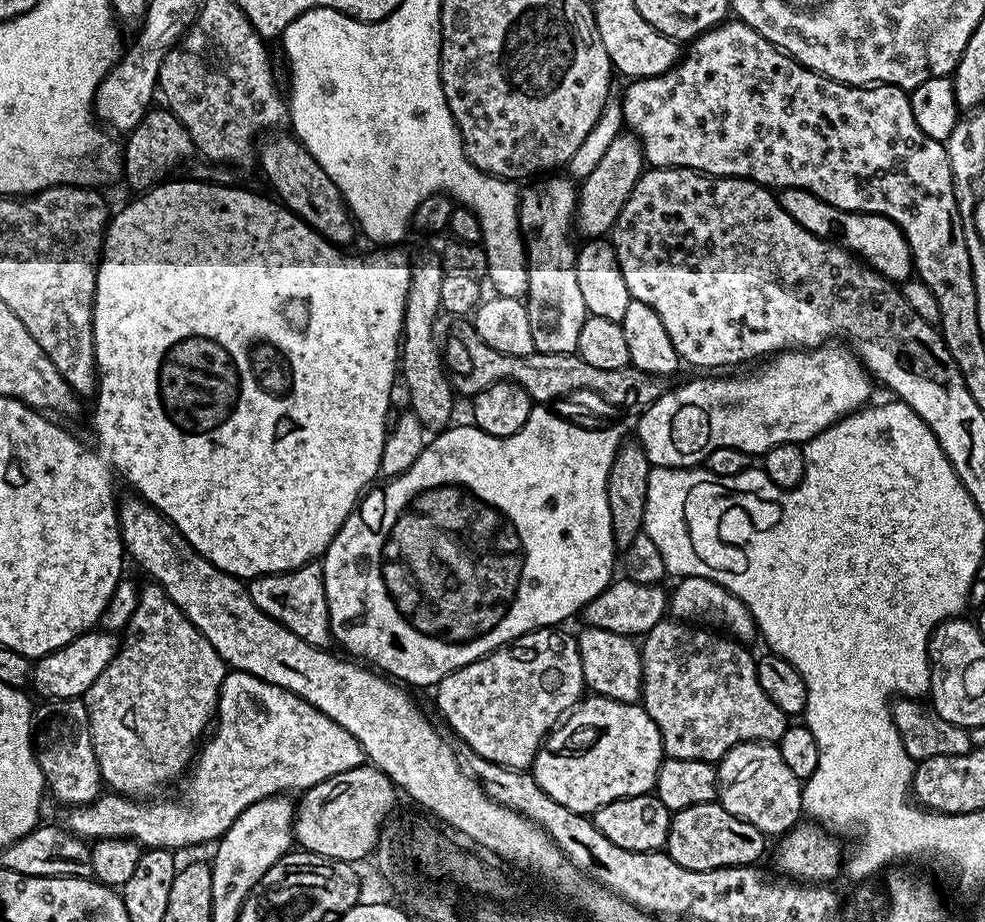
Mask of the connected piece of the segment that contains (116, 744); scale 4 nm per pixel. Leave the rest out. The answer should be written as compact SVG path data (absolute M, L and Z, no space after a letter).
M148 582L140 588L140 601L134 610L134 618L130 618L124 638L110 666L98 674L83 701L88 707L88 729L92 731L101 781L107 787L109 784L113 793L140 798L143 792L152 792L189 771L194 760L194 749L201 743L216 716L226 665L214 646L210 646L208 639L155 582Z

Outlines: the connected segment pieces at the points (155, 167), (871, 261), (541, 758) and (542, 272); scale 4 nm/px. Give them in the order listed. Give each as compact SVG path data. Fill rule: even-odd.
M164 106L153 107L149 110L136 128L127 133L128 141L122 144L122 176L128 179L132 188L137 188L137 193L143 194L149 188L167 181L173 175L172 172L183 160L197 155L196 147L186 126L180 119L169 112Z
M786 188L779 193L780 205L810 234L823 240L833 240L841 248L848 249L854 256L861 257L874 271L880 272L887 280L904 282L913 275L912 251L900 227L890 218L873 212L842 212L832 208L830 202L818 198L813 192L801 188Z
M592 694L581 699L566 719L548 733L536 751L530 771L538 786L542 786L542 790L546 790L554 802L562 802L566 810L595 814L602 806L615 800L651 793L656 787L656 775L665 756L658 726L639 703L623 704Z
M552 174L547 178L537 179L535 182L529 183L528 189L523 189L520 192L520 231L526 237L526 260L530 265L528 268L528 294L526 297L526 303L528 306L528 317L530 318L530 334L534 338L534 346L538 352L576 352L578 346L578 334L582 334L582 326L584 325L584 318L588 315L588 307L582 302L582 289L578 287L578 274L576 273L575 265L576 254L578 251L577 245L572 245L572 240L568 235L574 232L574 221L578 216L578 188L567 175L564 174Z

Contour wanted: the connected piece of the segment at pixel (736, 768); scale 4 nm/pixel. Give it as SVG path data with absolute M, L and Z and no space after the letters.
M748 742L732 749L718 764L718 802L734 818L742 818L742 822L750 822L765 837L776 838L791 830L802 816L802 781L794 778L794 773L782 762L779 747L772 742Z

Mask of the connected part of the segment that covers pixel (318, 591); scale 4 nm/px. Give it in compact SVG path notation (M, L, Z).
M313 562L293 572L278 572L274 576L257 576L246 584L248 597L272 620L290 629L298 638L315 648L327 649L332 640L328 627L328 599L324 593L324 570Z

